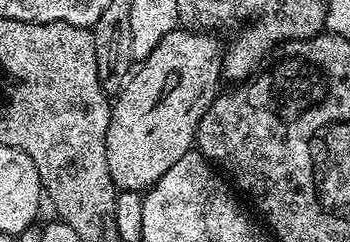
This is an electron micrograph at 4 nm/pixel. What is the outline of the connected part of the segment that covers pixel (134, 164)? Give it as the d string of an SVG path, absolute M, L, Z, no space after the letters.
M185 27L173 29L168 35L164 35L164 39L158 44L156 51L152 51L152 55L137 66L136 72L123 85L122 92L113 98L110 122L108 123L108 135L106 136L106 154L108 155L108 171L119 190L127 193L142 193L152 188L178 160L184 159L184 155L195 148L194 136L198 130L200 119L204 119L204 111L208 111L208 107L212 104L215 97L218 96L220 92L218 84L223 84L224 81L222 76L224 45L221 45L214 37L217 36L210 31L199 31Z

